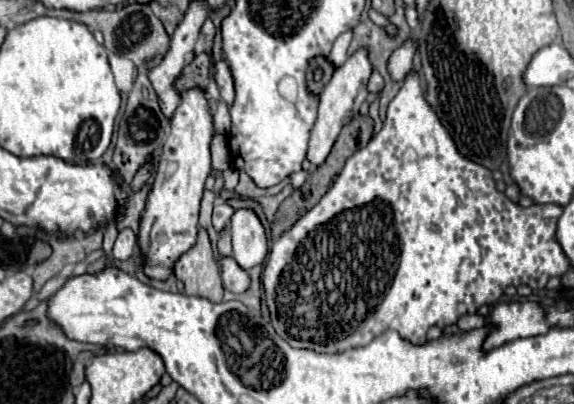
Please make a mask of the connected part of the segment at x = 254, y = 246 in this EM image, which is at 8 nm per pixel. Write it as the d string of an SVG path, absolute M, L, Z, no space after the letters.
M236 210L230 222L234 260L242 270L260 266L268 256L264 226L252 210Z

